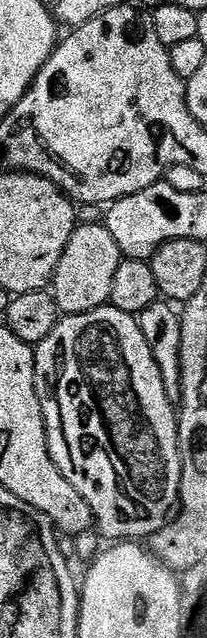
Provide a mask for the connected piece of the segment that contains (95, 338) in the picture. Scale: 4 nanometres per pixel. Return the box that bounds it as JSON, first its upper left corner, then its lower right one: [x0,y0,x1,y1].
[35,305,183,541]

